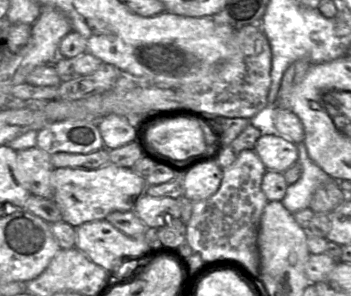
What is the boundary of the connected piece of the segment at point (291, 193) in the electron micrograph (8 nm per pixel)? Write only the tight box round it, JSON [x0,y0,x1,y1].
[281,143,332,214]

